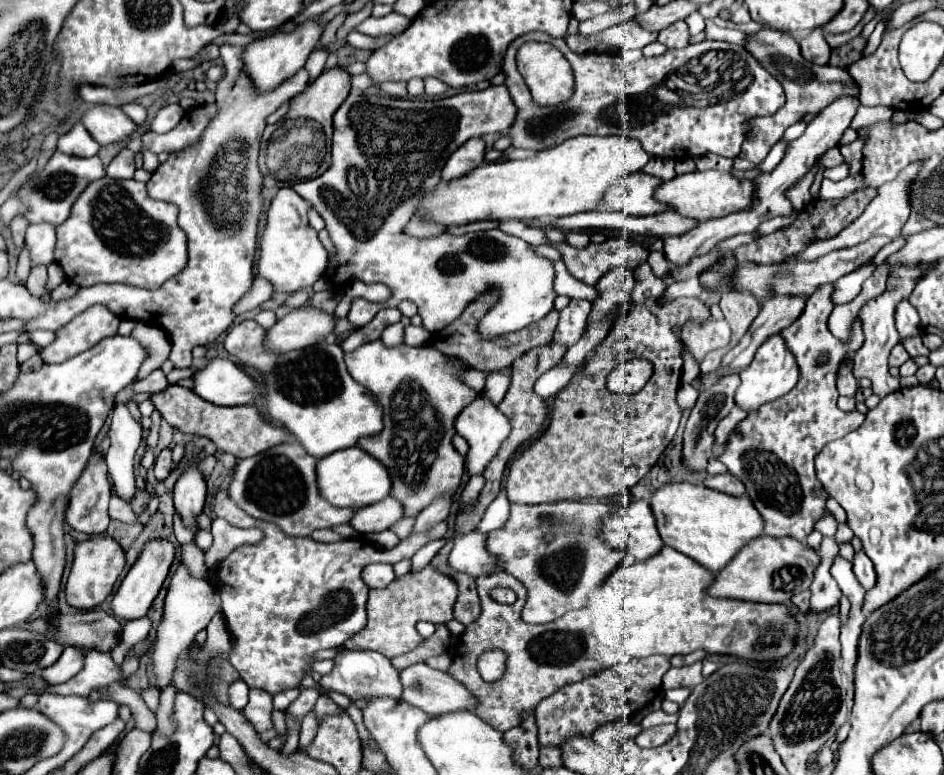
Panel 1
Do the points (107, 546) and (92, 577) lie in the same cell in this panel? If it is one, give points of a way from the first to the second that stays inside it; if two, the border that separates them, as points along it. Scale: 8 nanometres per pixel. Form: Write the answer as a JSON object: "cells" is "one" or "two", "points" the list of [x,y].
{"cells":"one","points":[[93,576]]}

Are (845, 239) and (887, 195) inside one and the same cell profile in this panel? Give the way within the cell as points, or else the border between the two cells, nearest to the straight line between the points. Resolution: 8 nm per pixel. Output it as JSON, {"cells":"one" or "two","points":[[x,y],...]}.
{"cells":"one","points":[[867,217]]}

